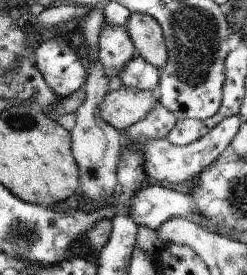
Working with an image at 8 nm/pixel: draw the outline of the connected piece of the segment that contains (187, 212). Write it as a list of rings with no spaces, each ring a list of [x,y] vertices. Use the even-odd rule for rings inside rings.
[[[158,184],[140,188],[130,198],[128,212],[138,226],[147,226],[155,231],[170,218],[186,218],[201,227],[205,221],[213,221],[202,218],[190,193],[177,192]]]

